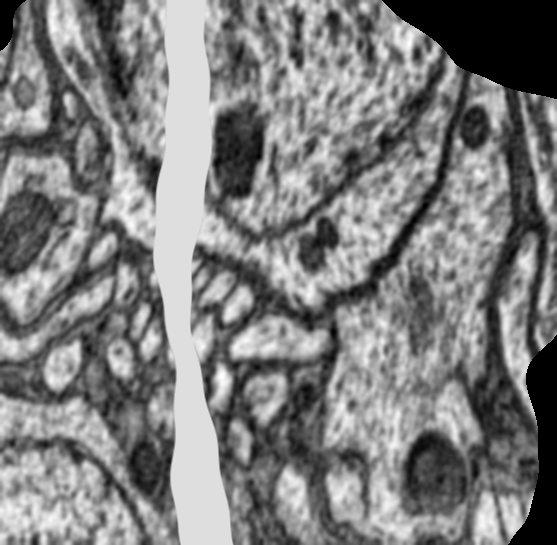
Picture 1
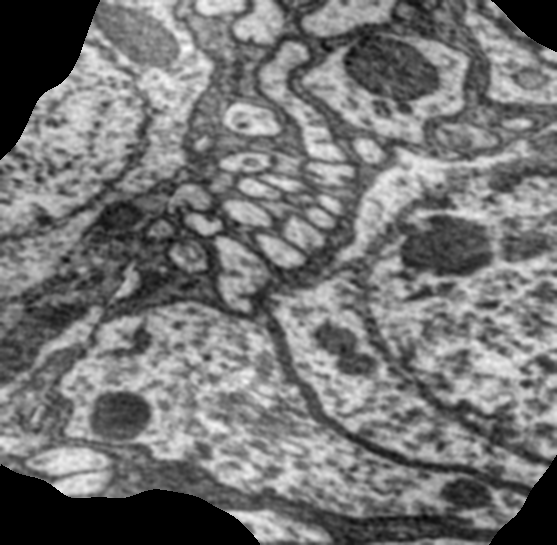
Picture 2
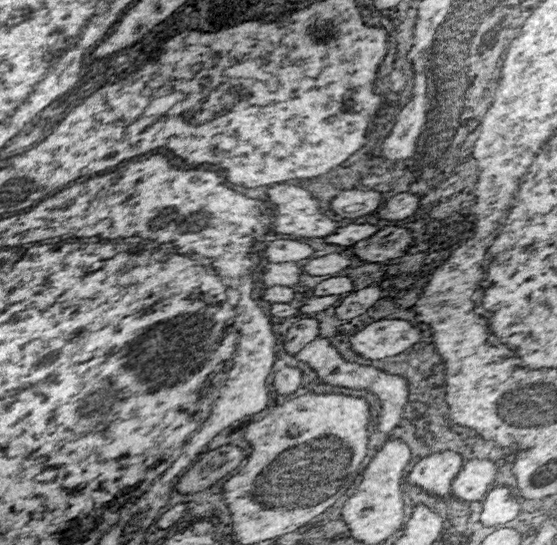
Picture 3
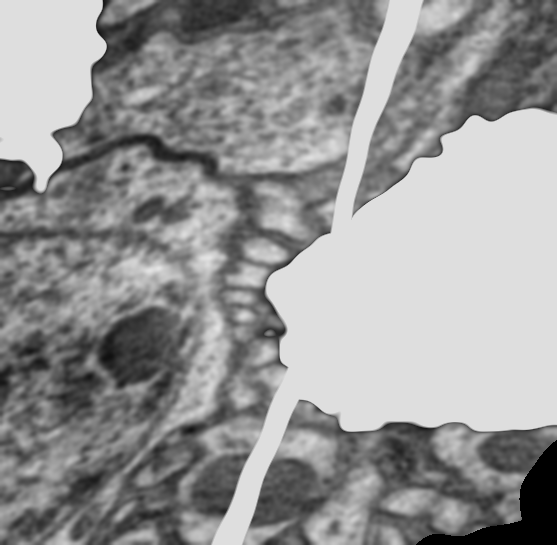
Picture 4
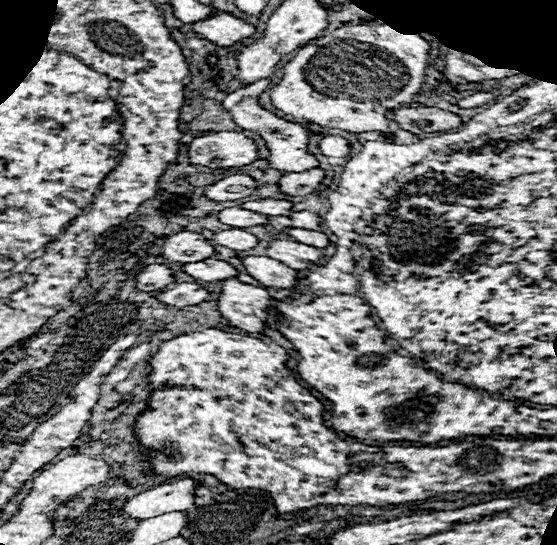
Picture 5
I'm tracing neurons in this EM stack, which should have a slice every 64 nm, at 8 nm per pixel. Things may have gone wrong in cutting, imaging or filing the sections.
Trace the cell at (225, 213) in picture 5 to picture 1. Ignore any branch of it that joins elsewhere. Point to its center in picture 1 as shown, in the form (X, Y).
(149, 347)

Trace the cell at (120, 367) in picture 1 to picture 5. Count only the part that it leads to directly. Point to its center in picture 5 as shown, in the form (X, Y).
(233, 186)

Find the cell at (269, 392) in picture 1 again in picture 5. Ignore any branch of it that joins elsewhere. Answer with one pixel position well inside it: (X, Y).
(181, 294)

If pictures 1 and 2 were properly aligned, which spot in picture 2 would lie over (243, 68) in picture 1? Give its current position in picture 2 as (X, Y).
(520, 248)

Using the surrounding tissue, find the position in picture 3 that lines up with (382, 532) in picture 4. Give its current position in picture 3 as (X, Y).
(408, 502)

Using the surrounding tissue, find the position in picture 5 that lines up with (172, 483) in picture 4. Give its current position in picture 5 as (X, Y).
(414, 100)

